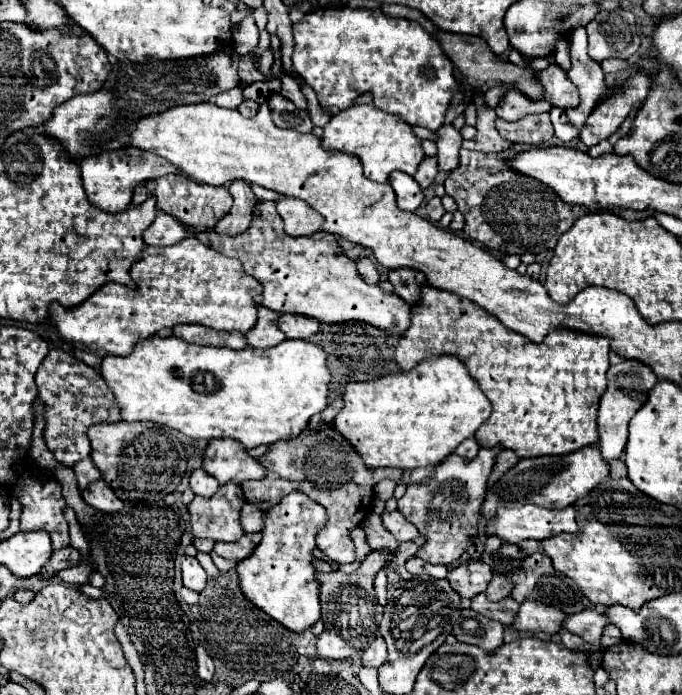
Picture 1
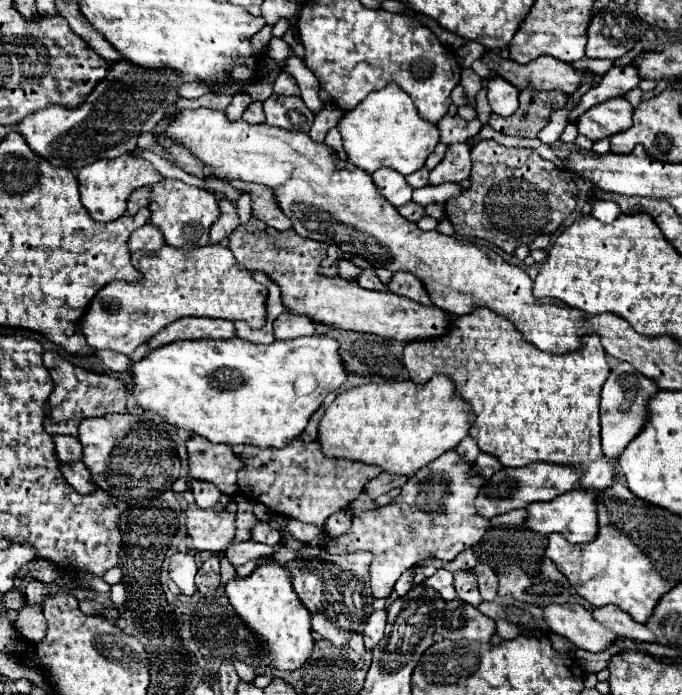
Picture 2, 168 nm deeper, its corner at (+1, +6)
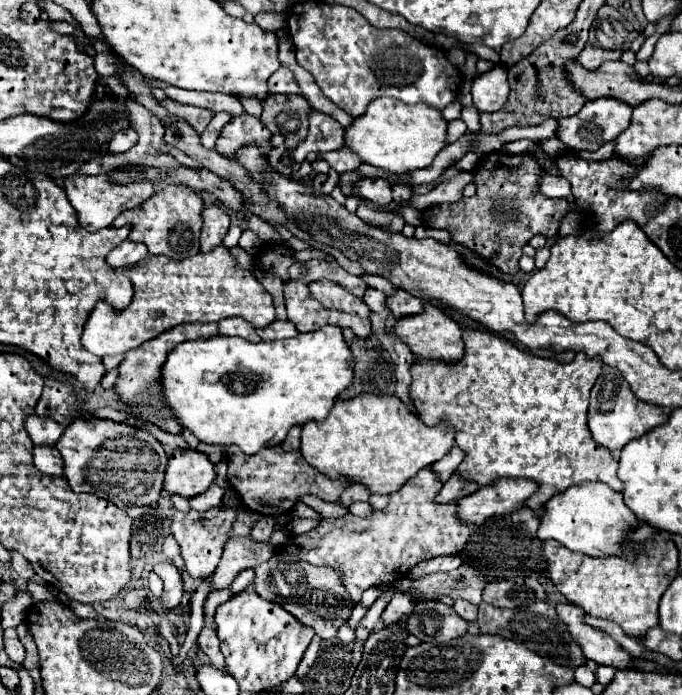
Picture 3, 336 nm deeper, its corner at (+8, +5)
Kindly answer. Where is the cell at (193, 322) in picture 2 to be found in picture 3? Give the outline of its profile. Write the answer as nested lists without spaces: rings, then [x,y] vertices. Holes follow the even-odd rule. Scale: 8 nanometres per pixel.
[[[181,324],[181,326],[175,326],[167,332],[163,332],[157,338],[141,344],[139,348],[129,350],[123,358],[123,362],[119,364],[119,378],[117,378],[117,384],[115,384],[115,392],[117,392],[119,400],[129,406],[125,412],[131,418],[149,422],[149,424],[153,424],[153,426],[157,426],[165,432],[181,434],[183,426],[179,424],[175,414],[171,414],[171,408],[167,406],[167,402],[163,398],[163,392],[161,392],[161,368],[163,368],[163,362],[167,360],[167,354],[177,344],[181,344],[185,340],[211,338],[211,336],[217,336],[217,324]]]

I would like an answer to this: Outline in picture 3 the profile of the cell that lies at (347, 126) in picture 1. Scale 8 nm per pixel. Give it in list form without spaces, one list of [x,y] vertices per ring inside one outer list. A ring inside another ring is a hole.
[[[377,98],[367,112],[347,128],[347,146],[361,156],[363,162],[389,172],[405,174],[431,166],[433,158],[447,144],[447,120],[439,110],[427,104],[407,106],[395,98]]]

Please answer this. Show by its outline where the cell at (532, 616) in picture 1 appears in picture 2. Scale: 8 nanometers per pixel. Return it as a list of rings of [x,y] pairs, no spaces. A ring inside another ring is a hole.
[[[548,605],[544,607],[544,617],[550,631],[592,653],[608,649],[618,639],[616,633],[598,625],[582,605]]]

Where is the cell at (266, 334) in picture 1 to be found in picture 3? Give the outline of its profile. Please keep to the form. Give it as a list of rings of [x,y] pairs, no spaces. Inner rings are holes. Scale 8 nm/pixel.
[[[225,318],[225,320],[219,320],[217,326],[219,326],[221,336],[239,336],[239,338],[245,338],[249,342],[259,342],[261,340],[257,336],[255,328],[243,318]]]

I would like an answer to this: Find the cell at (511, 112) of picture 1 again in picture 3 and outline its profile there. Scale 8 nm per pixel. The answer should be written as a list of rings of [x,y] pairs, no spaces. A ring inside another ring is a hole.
[[[495,66],[493,70],[477,76],[471,86],[473,104],[479,112],[497,112],[505,106],[509,96],[507,70],[503,66]]]

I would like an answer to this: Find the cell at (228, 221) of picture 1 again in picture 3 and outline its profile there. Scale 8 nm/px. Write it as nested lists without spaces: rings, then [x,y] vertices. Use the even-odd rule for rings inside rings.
[[[211,206],[203,210],[203,228],[201,228],[201,252],[211,252],[215,246],[223,242],[223,236],[229,230],[229,214],[219,208]]]

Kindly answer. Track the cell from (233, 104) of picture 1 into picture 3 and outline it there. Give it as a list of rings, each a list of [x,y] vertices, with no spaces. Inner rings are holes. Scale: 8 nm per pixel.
[[[163,98],[163,100],[161,100],[161,106],[163,106],[169,114],[177,116],[179,120],[187,120],[199,134],[205,132],[207,124],[209,124],[211,118],[213,118],[213,112],[211,112],[211,110],[187,106],[187,104],[179,104],[179,102],[173,102],[173,100],[169,100],[169,98]]]

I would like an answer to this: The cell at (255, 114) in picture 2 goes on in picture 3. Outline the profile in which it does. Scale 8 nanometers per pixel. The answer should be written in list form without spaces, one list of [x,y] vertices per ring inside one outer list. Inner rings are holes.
[[[241,114],[241,116],[235,116],[231,118],[219,138],[217,138],[217,144],[215,144],[215,150],[221,154],[221,156],[227,156],[227,158],[233,158],[233,154],[243,148],[243,146],[251,146],[251,144],[257,144],[261,148],[261,154],[269,154],[273,150],[271,146],[271,132],[261,124],[259,118],[253,118],[249,114]]]

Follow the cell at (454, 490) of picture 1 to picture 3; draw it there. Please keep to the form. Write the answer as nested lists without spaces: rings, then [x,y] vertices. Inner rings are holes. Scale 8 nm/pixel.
[[[427,470],[391,494],[387,508],[371,512],[367,518],[345,514],[341,518],[325,518],[319,528],[303,534],[289,536],[297,548],[299,558],[313,566],[329,566],[341,570],[341,580],[351,604],[357,604],[363,590],[371,586],[389,586],[407,576],[407,572],[429,558],[443,554],[459,554],[469,536],[477,530],[457,518],[457,504],[437,504],[435,496],[441,490],[439,478]]]

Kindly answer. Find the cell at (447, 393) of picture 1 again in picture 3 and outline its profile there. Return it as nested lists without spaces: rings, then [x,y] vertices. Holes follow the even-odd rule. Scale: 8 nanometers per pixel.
[[[359,394],[351,400],[337,400],[327,420],[307,422],[301,428],[301,454],[309,466],[327,474],[329,478],[347,478],[351,484],[363,484],[373,494],[393,494],[407,484],[421,468],[441,460],[447,450],[455,446],[455,432],[443,422],[439,426],[425,426],[415,414],[403,406],[397,396],[375,396]]]

